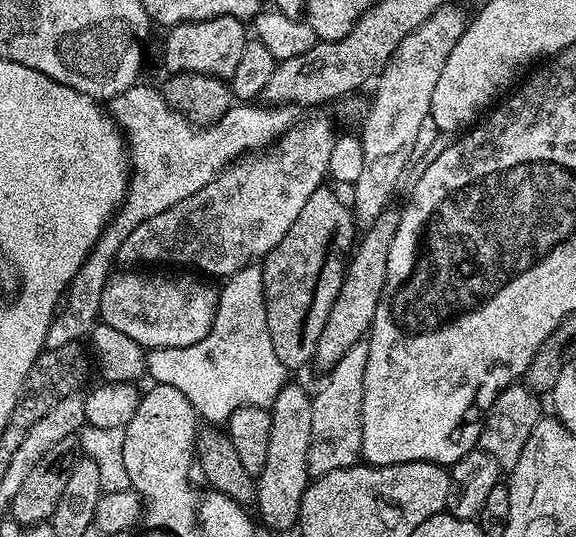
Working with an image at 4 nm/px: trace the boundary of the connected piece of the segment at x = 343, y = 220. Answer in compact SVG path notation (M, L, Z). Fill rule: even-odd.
M320 187L309 195L293 227L285 231L285 239L262 258L269 339L273 339L277 359L281 359L289 371L301 368L314 358L317 339L321 339L321 327L325 327L333 299L337 299L337 291L343 282L345 258L356 237L357 223L352 210L342 205L336 192L330 193L327 187Z

